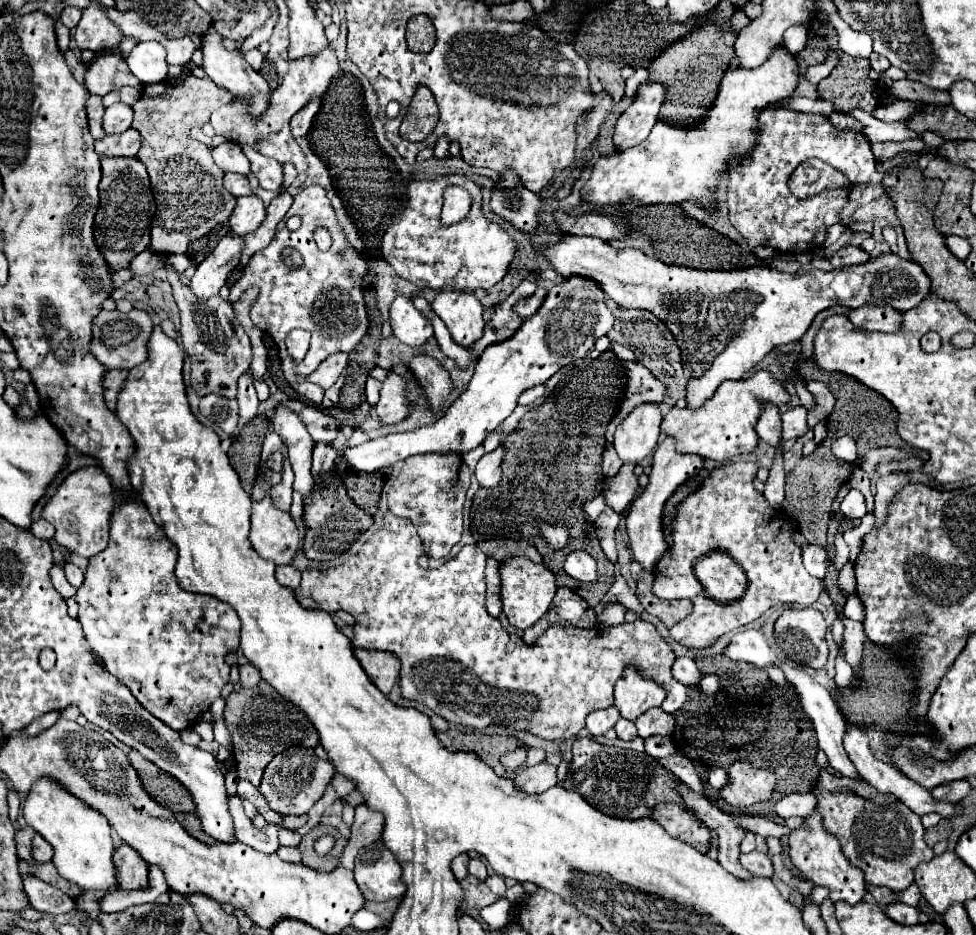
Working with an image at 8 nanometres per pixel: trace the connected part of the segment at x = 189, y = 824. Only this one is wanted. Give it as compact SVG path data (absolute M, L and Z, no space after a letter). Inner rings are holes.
M175 813L175 819L177 819L177 821L187 829L187 833L193 835L195 839L199 839L199 841L203 841L203 843L217 843L215 839L207 837L207 833L201 829L199 819L197 819L195 813Z

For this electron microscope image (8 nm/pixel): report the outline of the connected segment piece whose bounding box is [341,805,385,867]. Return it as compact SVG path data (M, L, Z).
M359 805L355 807L355 823L351 827L351 839L343 851L341 857L341 865L343 867L353 867L355 855L361 847L365 847L367 843L373 843L381 837L383 831L383 813L369 809L367 805Z

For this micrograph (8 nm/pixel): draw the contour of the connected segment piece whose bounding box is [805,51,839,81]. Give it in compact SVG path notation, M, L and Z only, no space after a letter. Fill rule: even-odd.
M831 51L831 53L829 53L829 59L827 59L825 63L819 63L819 65L809 67L807 73L805 73L805 77L807 77L809 81L821 81L821 79L825 79L825 77L835 69L837 63L839 63L839 59L837 59L837 55Z

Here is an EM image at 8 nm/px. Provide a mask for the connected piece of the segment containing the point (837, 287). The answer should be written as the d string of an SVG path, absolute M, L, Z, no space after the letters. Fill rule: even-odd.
M567 235L567 237L561 237L559 243L543 249L541 253L551 261L551 265L563 277L579 275L579 277L595 279L595 283L599 283L603 291L623 309L647 309L671 329L683 357L689 409L697 409L705 399L709 399L715 393L715 389L723 381L741 379L745 371L753 369L753 365L757 365L777 345L799 341L809 329L815 315L827 307L845 305L849 309L855 309L855 307L871 303L871 305L881 305L881 307L889 305L895 311L905 313L917 307L925 299L925 295L931 291L931 281L927 273L915 261L901 259L895 253L881 253L877 257L871 257L869 263L841 267L833 271L815 269L811 265L811 255L803 253L803 255L797 255L797 261L801 265L797 273L781 273L767 265L755 265L755 267L733 269L733 271L701 271L701 269L691 269L691 267L665 265L663 261L653 259L639 249L617 251L607 241L601 241L597 237Z

